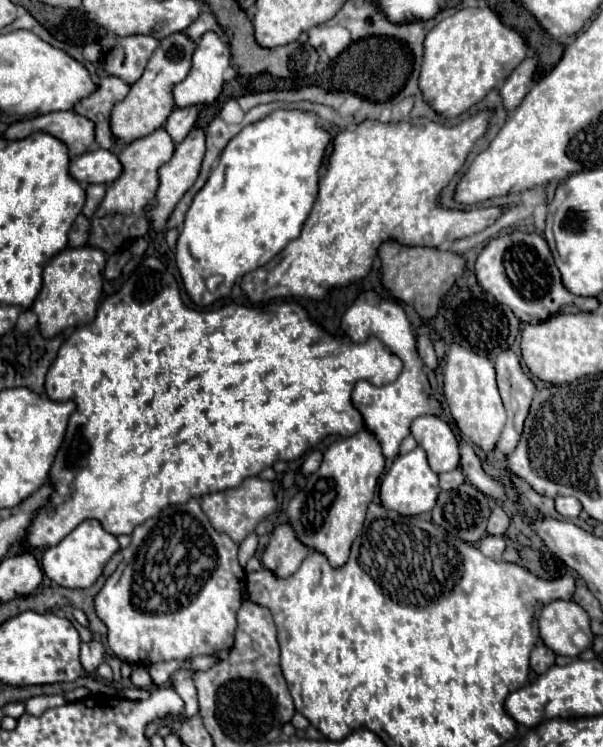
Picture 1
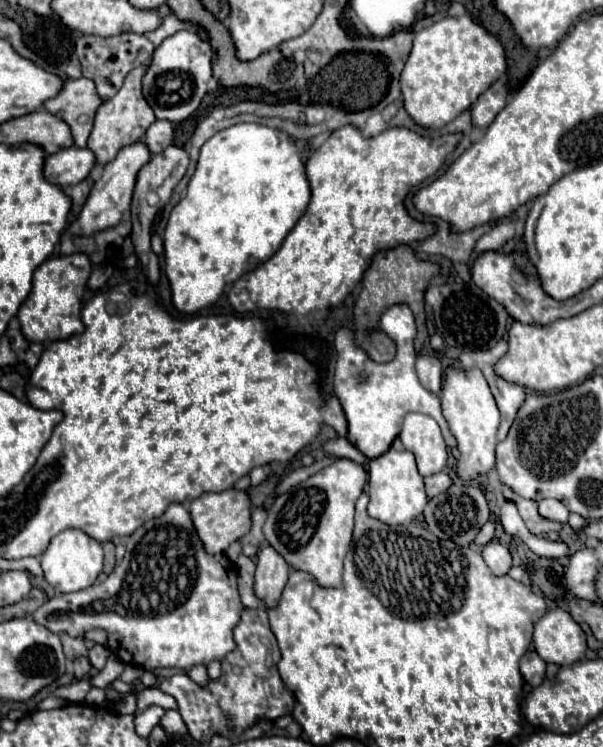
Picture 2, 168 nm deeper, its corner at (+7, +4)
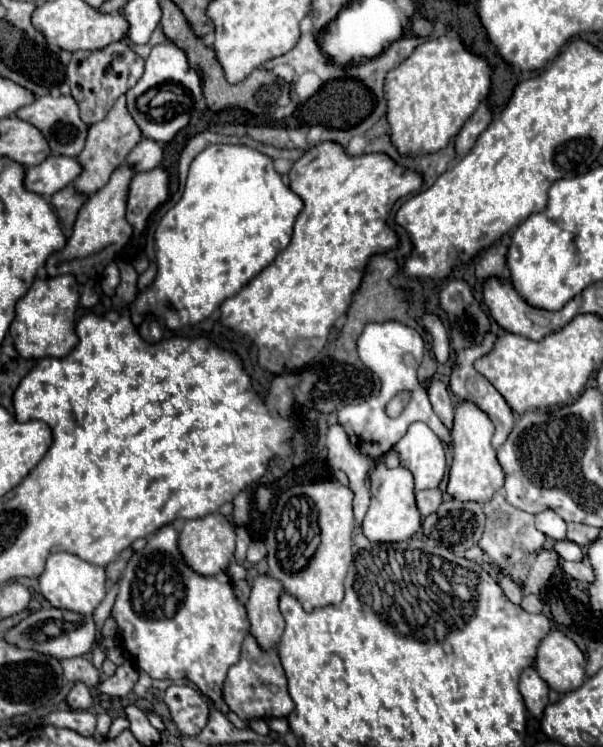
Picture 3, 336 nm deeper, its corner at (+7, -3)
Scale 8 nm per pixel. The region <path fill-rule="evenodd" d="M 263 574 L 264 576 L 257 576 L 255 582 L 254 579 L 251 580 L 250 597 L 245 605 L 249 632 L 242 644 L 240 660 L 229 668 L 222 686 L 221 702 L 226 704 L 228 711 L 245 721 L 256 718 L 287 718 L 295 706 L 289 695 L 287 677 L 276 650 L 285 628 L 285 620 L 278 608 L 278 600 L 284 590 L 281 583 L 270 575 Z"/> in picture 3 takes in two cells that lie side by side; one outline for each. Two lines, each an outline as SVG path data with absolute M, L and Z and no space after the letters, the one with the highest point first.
M270 575L251 580L250 597L245 608L249 620L248 635L253 636L259 648L276 649L285 628L285 620L279 611L278 600L284 591L281 583Z
M246 635L240 654L240 660L229 668L222 686L221 702L225 703L228 711L237 714L245 721L256 718L287 718L294 709L288 691L288 681L281 665L278 650L263 650L251 635Z

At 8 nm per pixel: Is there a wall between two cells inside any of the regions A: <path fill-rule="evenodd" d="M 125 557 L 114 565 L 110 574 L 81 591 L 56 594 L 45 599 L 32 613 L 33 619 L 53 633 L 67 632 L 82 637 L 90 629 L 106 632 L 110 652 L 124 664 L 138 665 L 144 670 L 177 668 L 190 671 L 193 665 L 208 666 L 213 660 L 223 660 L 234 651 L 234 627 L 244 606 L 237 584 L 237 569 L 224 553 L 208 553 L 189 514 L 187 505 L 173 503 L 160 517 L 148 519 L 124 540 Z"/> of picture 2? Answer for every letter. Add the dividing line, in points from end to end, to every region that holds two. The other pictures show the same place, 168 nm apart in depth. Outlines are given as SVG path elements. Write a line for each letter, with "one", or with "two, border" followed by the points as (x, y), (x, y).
A: one

